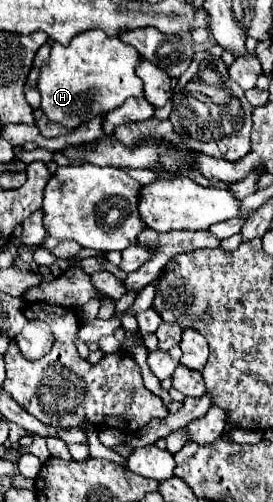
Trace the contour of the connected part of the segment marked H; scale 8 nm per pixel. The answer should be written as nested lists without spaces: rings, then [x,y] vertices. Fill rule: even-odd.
[[[99,29],[77,34],[67,46],[55,42],[37,84],[41,108],[51,122],[77,128],[95,116],[119,108],[127,98],[143,96],[141,78],[135,74],[137,64],[141,64],[141,54],[133,46],[125,44],[121,38],[105,36]]]

